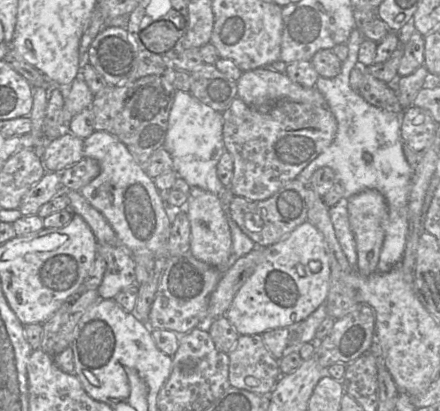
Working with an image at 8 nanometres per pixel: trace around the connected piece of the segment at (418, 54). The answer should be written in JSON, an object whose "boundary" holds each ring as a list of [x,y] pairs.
{"boundary":[[[412,21],[399,32],[404,54],[398,67],[398,76],[406,76],[424,65],[424,36],[415,30]]]}

